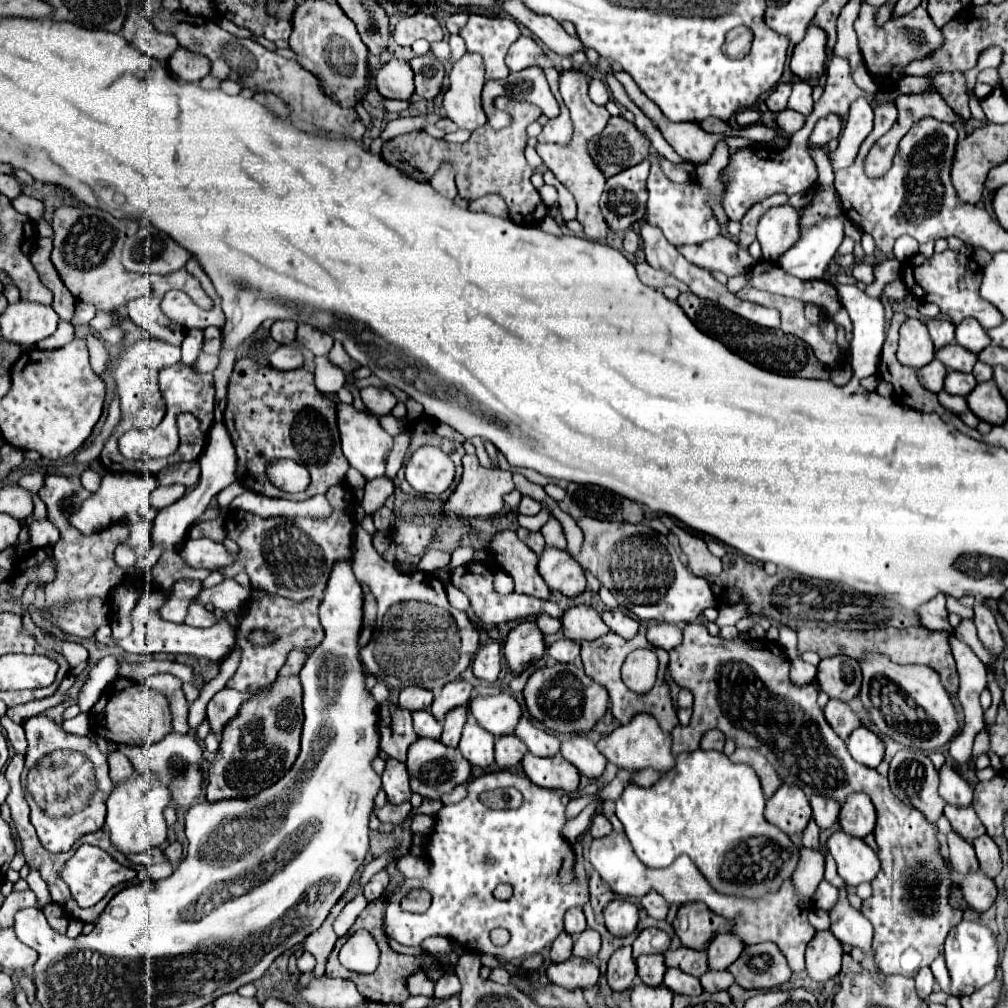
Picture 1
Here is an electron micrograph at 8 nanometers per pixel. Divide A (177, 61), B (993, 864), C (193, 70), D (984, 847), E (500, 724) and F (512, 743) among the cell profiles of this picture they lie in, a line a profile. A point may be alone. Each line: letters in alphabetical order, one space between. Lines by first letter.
A C
B D
E
F

